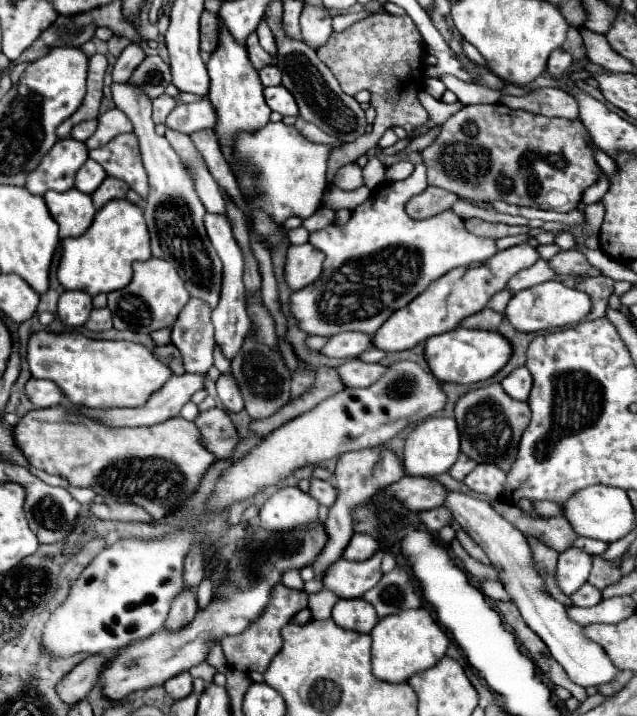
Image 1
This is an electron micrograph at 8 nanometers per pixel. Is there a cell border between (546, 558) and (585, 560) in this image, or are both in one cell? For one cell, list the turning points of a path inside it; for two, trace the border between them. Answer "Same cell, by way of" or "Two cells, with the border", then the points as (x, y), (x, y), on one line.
Two cells, with the border (559, 552), (556, 572), (557, 585), (565, 595), (571, 596)

